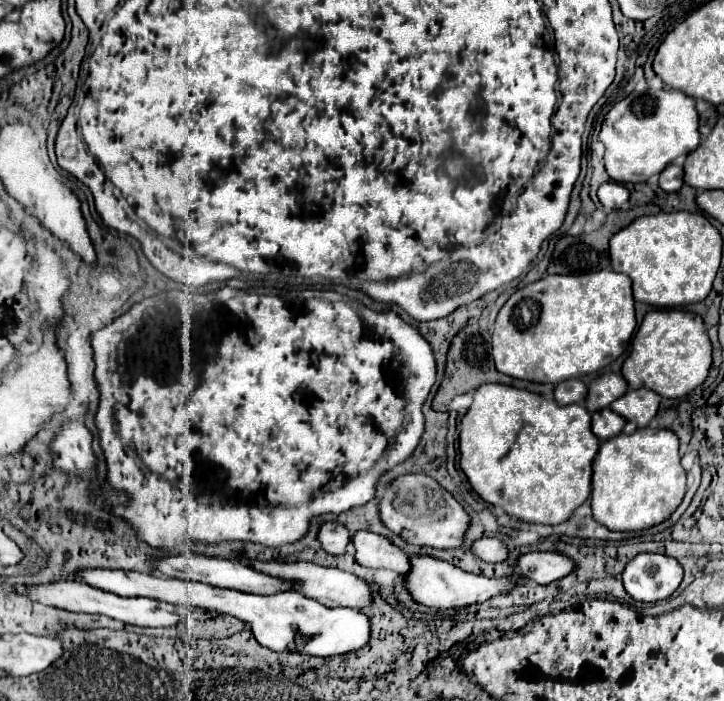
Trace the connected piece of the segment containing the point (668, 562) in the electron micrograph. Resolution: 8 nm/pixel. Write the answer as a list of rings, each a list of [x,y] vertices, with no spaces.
[[[640,553],[622,571],[626,593],[638,601],[660,601],[670,597],[682,581],[682,565],[668,555]]]

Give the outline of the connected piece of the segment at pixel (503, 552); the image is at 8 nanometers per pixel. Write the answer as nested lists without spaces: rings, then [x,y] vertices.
[[[482,537],[482,539],[474,541],[472,543],[472,553],[478,559],[490,561],[490,563],[498,563],[498,561],[504,561],[508,557],[506,545],[498,539],[490,539],[490,537]]]

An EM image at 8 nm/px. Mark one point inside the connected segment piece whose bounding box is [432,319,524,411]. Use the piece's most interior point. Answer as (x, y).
(469, 364)

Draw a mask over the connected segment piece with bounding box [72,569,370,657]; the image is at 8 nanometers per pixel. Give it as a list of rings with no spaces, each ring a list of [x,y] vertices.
[[[78,569],[74,571],[72,579],[98,587],[102,591],[118,593],[122,597],[150,597],[174,605],[192,605],[214,613],[234,615],[244,623],[250,623],[256,641],[272,651],[292,651],[292,653],[330,657],[330,655],[344,655],[356,651],[364,647],[370,639],[370,619],[362,611],[350,607],[332,609],[314,599],[302,597],[296,591],[254,595],[234,589],[220,589],[206,583],[188,583],[182,579],[170,579],[138,571],[122,571],[122,569]]]

